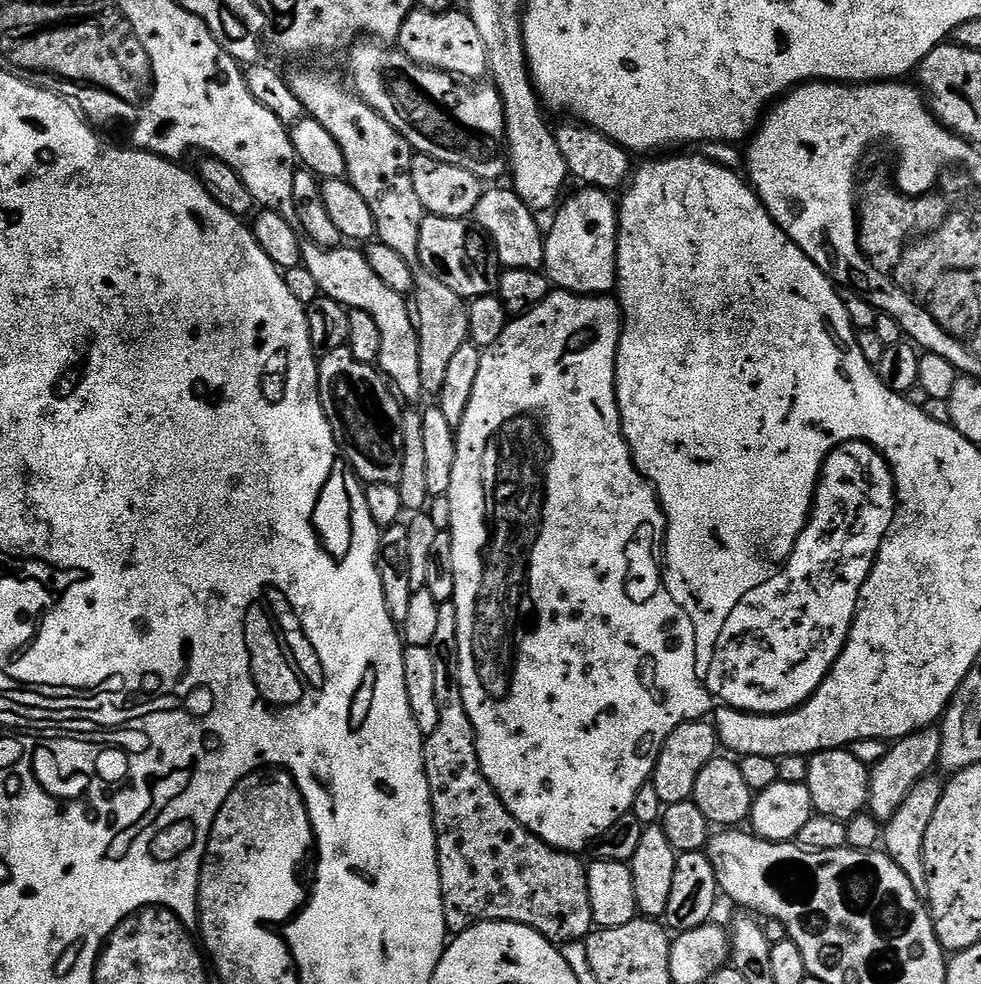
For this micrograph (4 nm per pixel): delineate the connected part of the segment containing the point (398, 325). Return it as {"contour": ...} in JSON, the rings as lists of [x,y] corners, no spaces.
{"contour":[[[304,242],[300,245],[300,259],[304,268],[310,270],[323,295],[349,310],[365,312],[370,314],[370,318],[374,318],[378,334],[381,335],[378,368],[385,381],[405,401],[423,397],[425,390],[418,363],[418,336],[409,301],[390,290],[390,286],[386,286],[386,282],[382,282],[382,278],[374,274],[374,266],[370,266],[367,255],[359,247],[320,248],[317,244]]]}

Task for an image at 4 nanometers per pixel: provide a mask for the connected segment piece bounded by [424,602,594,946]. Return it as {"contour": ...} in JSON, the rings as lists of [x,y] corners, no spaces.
{"contour":[[[455,603],[441,604],[438,627],[431,647],[434,654],[434,695],[438,701],[438,726],[424,741],[424,773],[430,786],[432,821],[436,827],[436,853],[440,867],[442,906],[449,933],[459,934],[484,920],[525,924],[557,946],[583,941],[593,931],[588,870],[579,855],[560,852],[523,828],[506,810],[482,774],[476,753],[476,735],[462,702],[458,658],[458,614]]]}

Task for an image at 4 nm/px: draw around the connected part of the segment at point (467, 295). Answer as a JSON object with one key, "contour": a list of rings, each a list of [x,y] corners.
{"contour":[[[425,215],[419,228],[419,265],[466,302],[491,296],[499,289],[502,265],[483,229],[471,219],[448,219]]]}

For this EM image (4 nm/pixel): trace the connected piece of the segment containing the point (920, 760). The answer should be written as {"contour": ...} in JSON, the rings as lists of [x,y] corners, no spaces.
{"contour":[[[936,726],[923,728],[895,741],[889,747],[885,757],[871,765],[868,773],[867,811],[870,815],[881,822],[894,818],[898,806],[902,806],[902,802],[905,801],[906,794],[910,794],[910,790],[914,790],[916,783],[939,765],[941,750],[942,734]]]}

